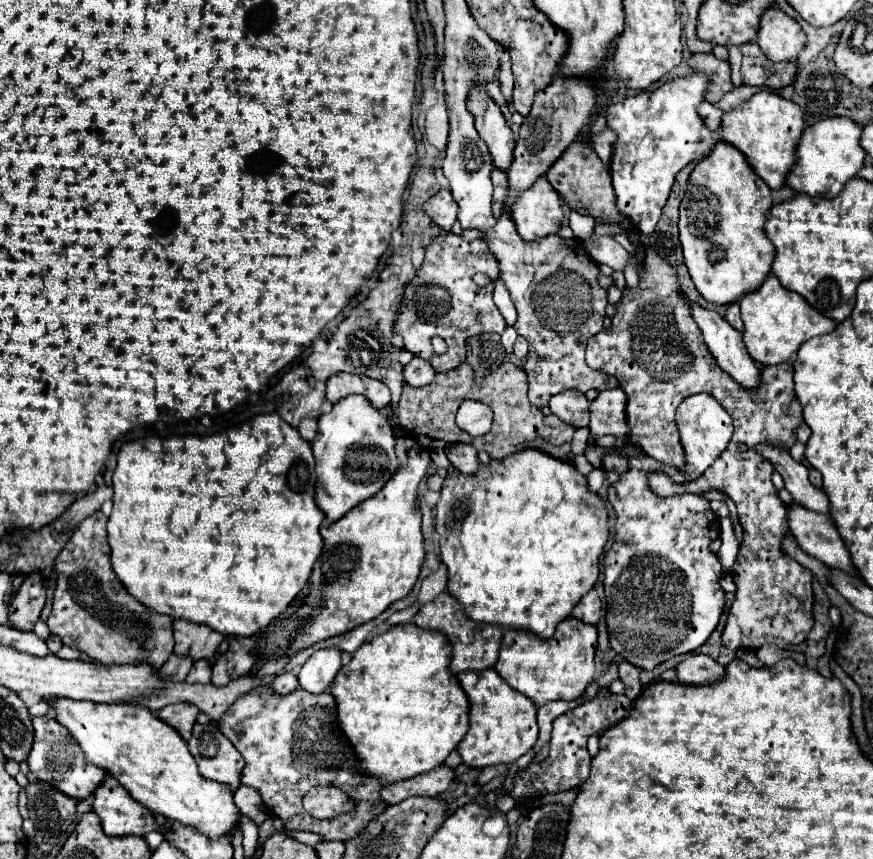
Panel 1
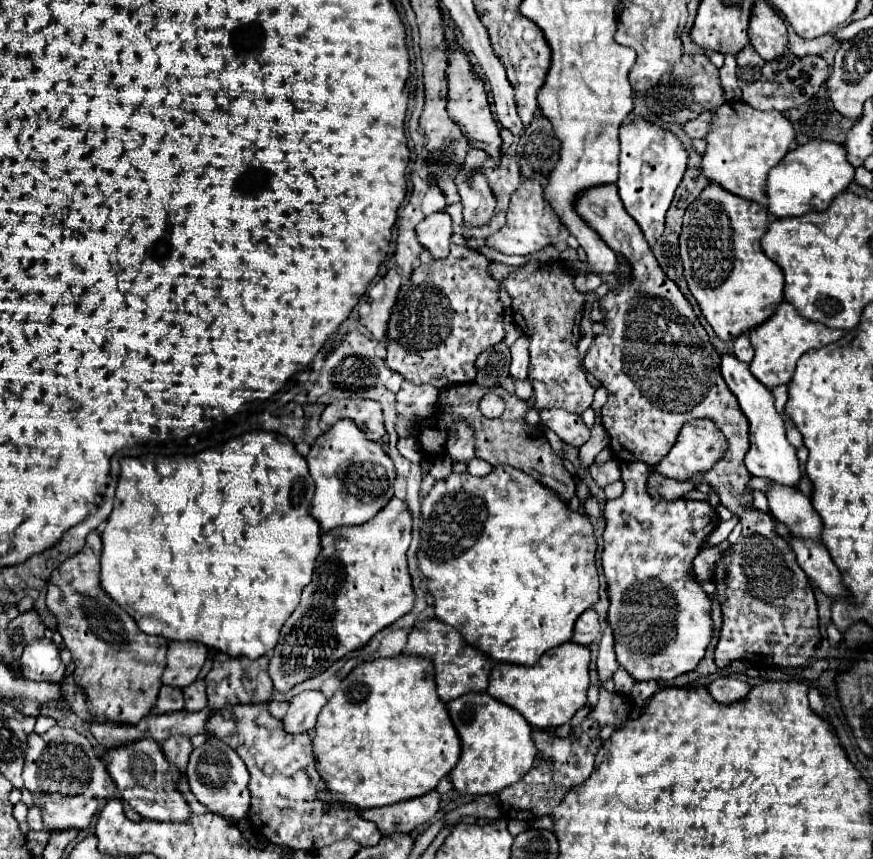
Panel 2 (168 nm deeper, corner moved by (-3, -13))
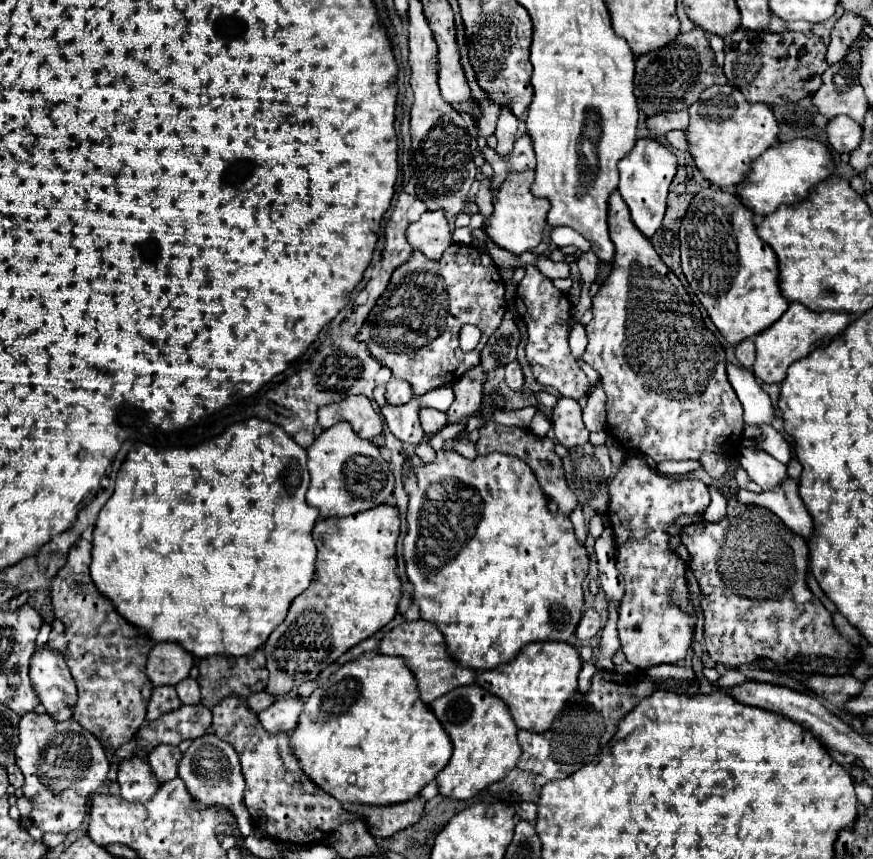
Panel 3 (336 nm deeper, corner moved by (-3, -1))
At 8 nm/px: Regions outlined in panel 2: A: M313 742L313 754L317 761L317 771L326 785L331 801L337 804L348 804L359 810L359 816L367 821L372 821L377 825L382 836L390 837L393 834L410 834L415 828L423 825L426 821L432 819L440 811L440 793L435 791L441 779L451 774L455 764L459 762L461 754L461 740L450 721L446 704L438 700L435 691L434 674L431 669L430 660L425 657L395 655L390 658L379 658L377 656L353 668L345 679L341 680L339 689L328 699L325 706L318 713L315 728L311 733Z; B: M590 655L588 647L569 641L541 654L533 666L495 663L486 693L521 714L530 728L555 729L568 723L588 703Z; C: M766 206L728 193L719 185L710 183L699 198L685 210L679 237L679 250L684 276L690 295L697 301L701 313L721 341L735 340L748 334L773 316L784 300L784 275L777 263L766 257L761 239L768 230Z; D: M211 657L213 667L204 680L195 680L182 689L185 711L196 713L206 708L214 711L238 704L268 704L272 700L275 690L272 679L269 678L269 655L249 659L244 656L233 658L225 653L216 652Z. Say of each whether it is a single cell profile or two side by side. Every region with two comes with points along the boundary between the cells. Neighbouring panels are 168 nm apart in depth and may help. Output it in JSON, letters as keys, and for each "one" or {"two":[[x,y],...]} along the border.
{"A":{"two":[[434,790],[398,803],[359,811]]},"B":"one","C":"one","D":{"two":[[204,680],[205,703],[207,707]]}}

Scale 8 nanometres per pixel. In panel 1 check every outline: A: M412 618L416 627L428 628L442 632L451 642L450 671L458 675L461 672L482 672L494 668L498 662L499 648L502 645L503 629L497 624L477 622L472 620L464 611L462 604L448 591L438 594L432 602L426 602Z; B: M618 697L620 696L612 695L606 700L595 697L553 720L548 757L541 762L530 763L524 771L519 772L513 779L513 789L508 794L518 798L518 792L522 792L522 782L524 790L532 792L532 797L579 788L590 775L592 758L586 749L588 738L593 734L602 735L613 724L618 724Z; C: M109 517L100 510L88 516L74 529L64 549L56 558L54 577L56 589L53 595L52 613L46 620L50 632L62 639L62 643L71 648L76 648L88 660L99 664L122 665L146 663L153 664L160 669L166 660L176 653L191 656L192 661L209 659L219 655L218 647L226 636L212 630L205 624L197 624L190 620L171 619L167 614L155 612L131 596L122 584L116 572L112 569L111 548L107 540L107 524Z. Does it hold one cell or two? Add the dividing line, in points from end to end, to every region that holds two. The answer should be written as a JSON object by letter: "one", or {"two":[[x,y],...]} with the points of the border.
{"A":"one","B":"one","C":{"two":[[172,620],[173,636],[174,652]]}}

